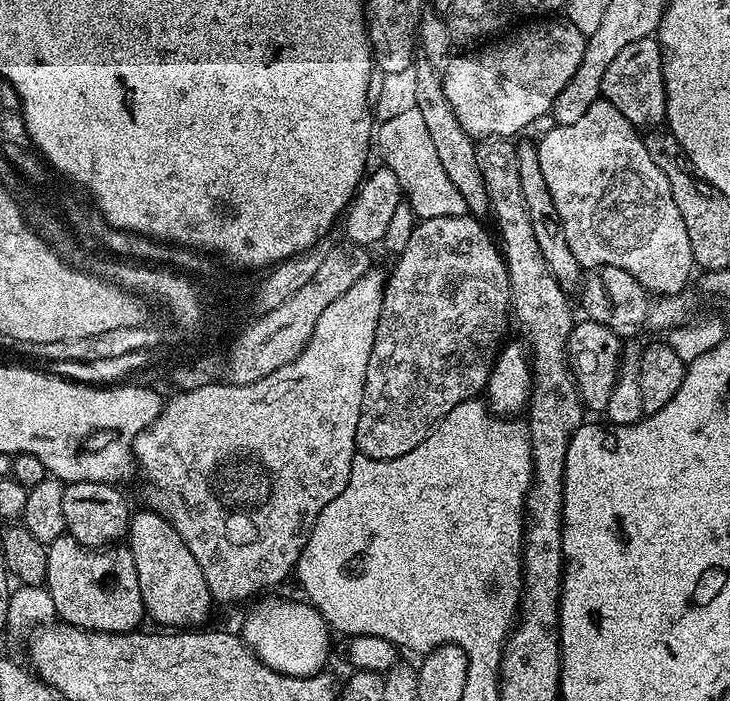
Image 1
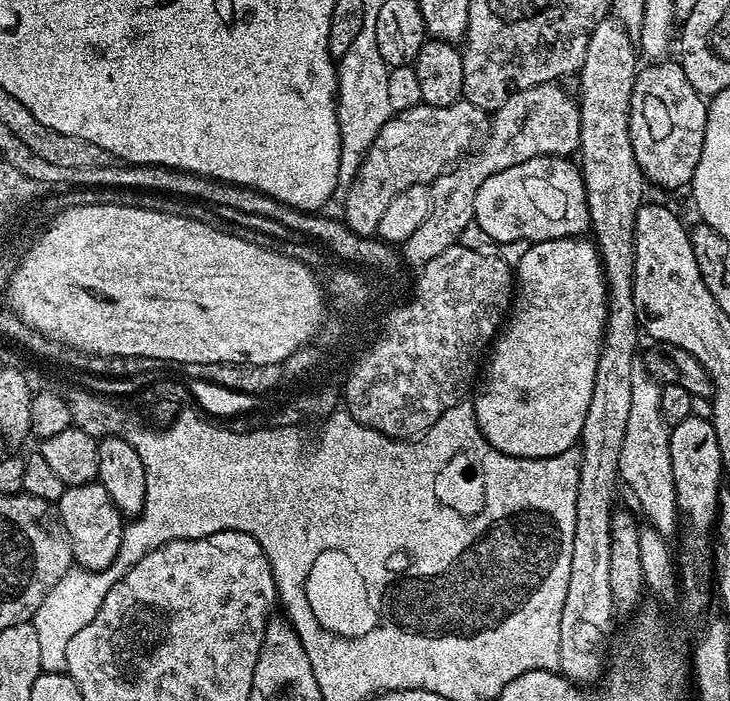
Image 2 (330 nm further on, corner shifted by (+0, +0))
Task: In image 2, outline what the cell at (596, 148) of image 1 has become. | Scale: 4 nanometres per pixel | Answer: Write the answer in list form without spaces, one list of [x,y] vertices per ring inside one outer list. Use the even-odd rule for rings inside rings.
[[[539,156],[530,158],[530,162],[510,166],[510,170],[490,174],[490,178],[486,178],[482,186],[478,186],[478,194],[474,198],[474,222],[488,235],[489,241],[497,240],[501,246],[507,246],[519,240],[535,242],[571,236],[583,237],[590,228],[584,173],[567,156]]]

